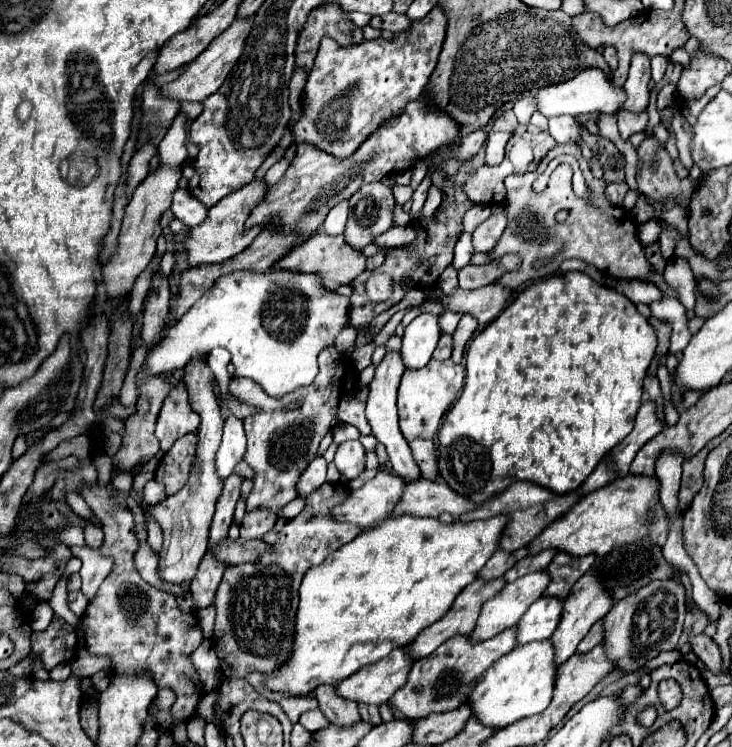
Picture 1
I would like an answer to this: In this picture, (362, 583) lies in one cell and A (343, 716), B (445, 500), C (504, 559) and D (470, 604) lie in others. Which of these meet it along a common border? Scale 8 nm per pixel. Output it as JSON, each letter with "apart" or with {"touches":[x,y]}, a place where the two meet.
{"A":{"touches":[323,684]},"B":{"touches":[414,516]},"C":{"touches":[486,562]},"D":{"touches":[444,613]}}

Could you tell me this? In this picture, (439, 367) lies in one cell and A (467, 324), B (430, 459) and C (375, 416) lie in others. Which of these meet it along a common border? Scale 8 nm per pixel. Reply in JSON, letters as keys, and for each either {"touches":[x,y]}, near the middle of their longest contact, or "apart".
{"A":{"touches":[455,362]},"B":{"touches":[421,437]},"C":{"touches":[397,409]}}

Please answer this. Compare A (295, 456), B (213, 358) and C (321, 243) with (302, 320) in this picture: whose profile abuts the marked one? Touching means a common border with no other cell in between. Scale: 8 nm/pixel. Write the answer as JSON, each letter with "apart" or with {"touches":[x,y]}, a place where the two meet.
{"A":{"touches":[295,388]},"B":{"touches":[224,348]},"C":{"touches":[304,273]}}

